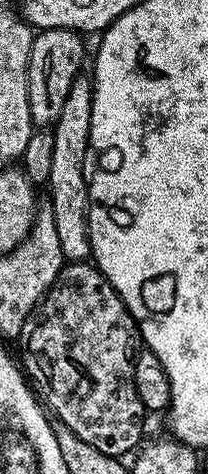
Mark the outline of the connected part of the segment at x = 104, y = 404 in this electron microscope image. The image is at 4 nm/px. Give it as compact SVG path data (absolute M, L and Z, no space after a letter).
M90 261L67 262L37 309L30 314L28 321L24 321L20 344L27 363L25 374L33 377L38 367L46 374L50 387L44 388L42 393L40 391L40 395L52 415L54 410L53 418L68 425L68 429L72 429L80 441L100 449L100 453L126 457L143 442L142 418L147 418L148 412L136 393L134 339L136 343L136 324L124 301Z

